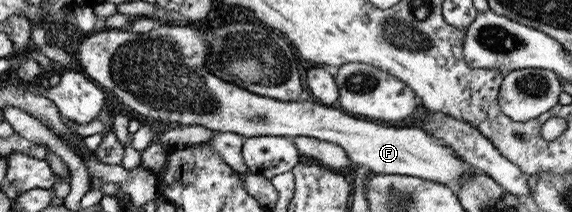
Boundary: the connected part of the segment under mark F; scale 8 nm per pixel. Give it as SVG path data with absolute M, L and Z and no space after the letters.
M155 23L155 26L152 27L150 31L144 32L144 34L133 34L132 32L128 32L123 29L106 29L105 31L100 31L97 33L91 32L90 34L83 34L78 41L75 41L76 44L71 47L70 51L76 59L78 69L81 70L84 75L88 76L88 78L94 81L106 92L112 92L112 94L114 94L114 96L116 96L116 98L118 98L118 100L120 100L120 102L122 102L124 106L127 106L131 111L134 113L136 112L136 114L146 116L146 118L150 118L150 120L158 120L161 123L164 122L175 126L204 126L204 128L208 128L208 130L212 130L212 132L231 132L246 138L250 138L252 136L285 136L289 138L293 138L294 136L305 136L316 138L318 140L330 142L342 147L342 149L344 149L344 153L346 153L346 157L350 159L351 165L368 168L369 175L397 174L414 176L423 178L423 180L442 184L443 186L448 186L448 182L450 182L450 186L452 186L452 188L454 188L454 186L459 186L465 180L464 176L466 176L466 178L468 178L468 176L472 176L472 172L474 170L467 163L460 160L460 157L454 155L454 151L452 151L450 147L444 145L444 143L440 143L440 141L438 141L436 137L430 135L430 133L426 133L422 127L385 126L376 121L366 120L365 118L356 118L352 116L352 114L344 113L341 109L335 109L329 105L322 105L321 103L314 103L308 100L301 102L282 102L280 100L272 100L272 98L266 98L264 96L258 96L258 94L254 94L253 92L248 92L248 90L244 90L239 86L226 82L224 79L216 77L216 75L212 76L212 73L210 73L210 71L206 69L206 65L204 65L204 62L206 62L206 57L208 57L208 54L210 53L210 48L209 46L206 46L206 42L207 40L205 40L204 32L202 32L202 30L196 30L196 28L186 28L186 25L173 26L170 24Z

